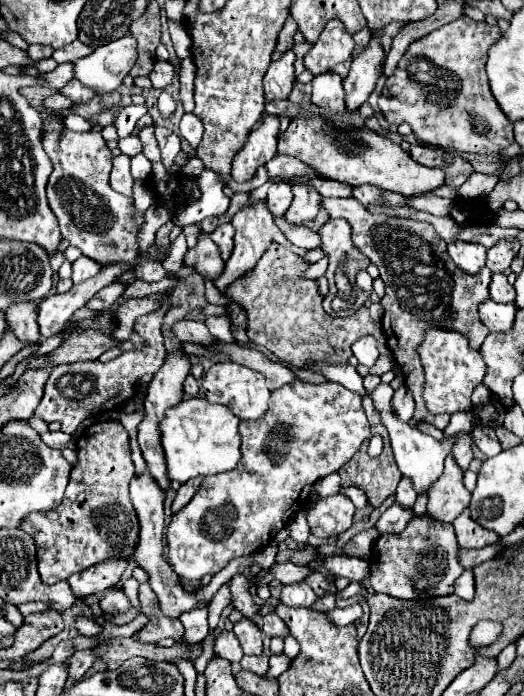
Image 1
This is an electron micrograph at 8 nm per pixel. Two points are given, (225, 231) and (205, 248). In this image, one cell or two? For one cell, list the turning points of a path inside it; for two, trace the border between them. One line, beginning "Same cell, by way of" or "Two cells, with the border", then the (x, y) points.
Two cells, with the border (210, 233), (212, 241), (216, 243), (217, 248), (219, 248), (220, 250), (222, 259), (225, 262)

